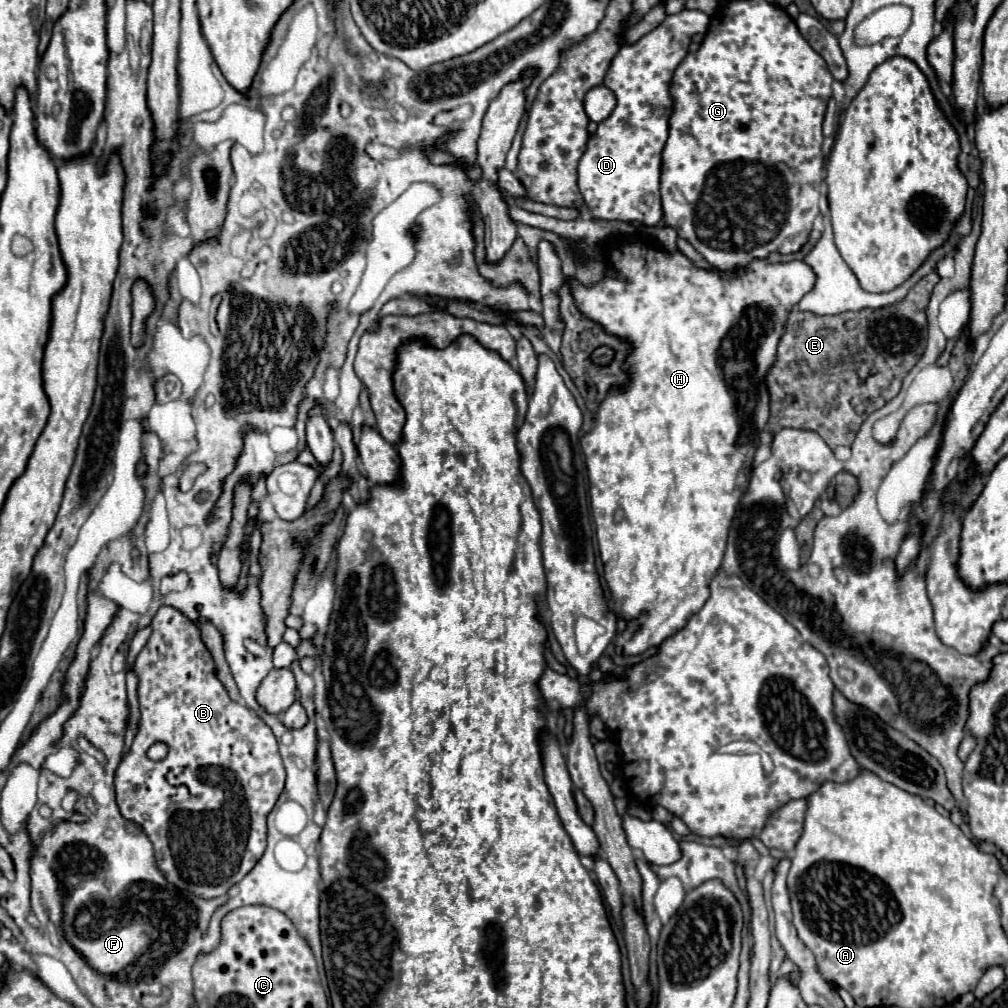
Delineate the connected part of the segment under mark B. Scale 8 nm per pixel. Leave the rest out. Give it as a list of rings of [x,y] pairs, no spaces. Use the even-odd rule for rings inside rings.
[[[161,607],[157,611],[157,615],[153,617],[151,623],[151,637],[147,641],[147,645],[141,649],[141,653],[137,655],[135,663],[133,663],[133,671],[139,679],[137,685],[137,697],[139,697],[139,709],[141,709],[141,723],[139,723],[139,731],[129,747],[129,751],[125,753],[125,757],[121,759],[117,771],[115,771],[115,791],[117,791],[117,805],[121,809],[121,815],[129,821],[135,821],[137,825],[143,827],[143,831],[147,833],[147,837],[151,839],[153,847],[155,847],[155,857],[157,857],[157,865],[163,871],[163,875],[167,877],[169,883],[173,883],[177,889],[181,891],[189,891],[195,893],[197,897],[221,897],[229,891],[231,885],[239,883],[251,869],[253,865],[261,859],[263,851],[265,851],[265,843],[267,843],[267,815],[269,811],[275,807],[283,785],[285,785],[285,769],[283,769],[283,761],[279,757],[279,747],[277,747],[277,739],[271,733],[271,729],[265,725],[265,721],[255,715],[249,707],[239,705],[235,701],[229,699],[227,689],[223,687],[223,683],[217,679],[215,675],[215,661],[207,649],[207,645],[201,641],[201,629],[199,625],[195,625],[187,615],[183,615],[181,611],[177,611],[175,607]],[[155,741],[163,741],[169,745],[169,753],[163,761],[151,761],[147,757],[147,749],[155,743]]]

